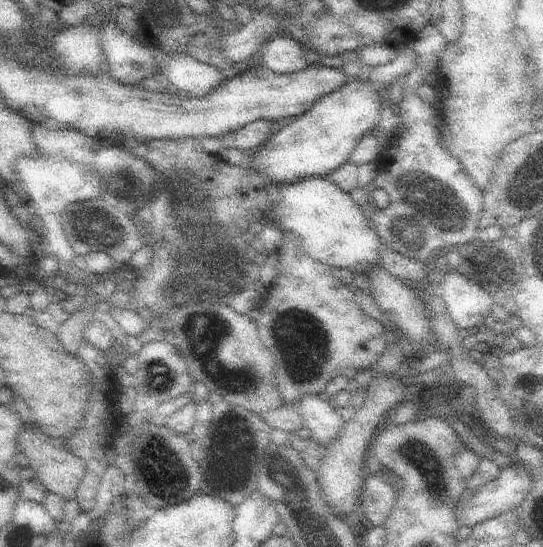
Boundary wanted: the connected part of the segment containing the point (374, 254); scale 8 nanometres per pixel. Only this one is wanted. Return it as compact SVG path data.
M312 177L302 179L296 183L284 183L280 185L280 197L274 207L272 221L282 231L294 231L302 239L304 251L314 257L320 263L330 265L332 269L348 269L350 273L366 273L370 275L374 267L382 267L380 261L380 249L382 239L378 237L378 231L362 211L358 203L350 197L350 193L344 193L338 189L336 183L332 183L330 177Z

